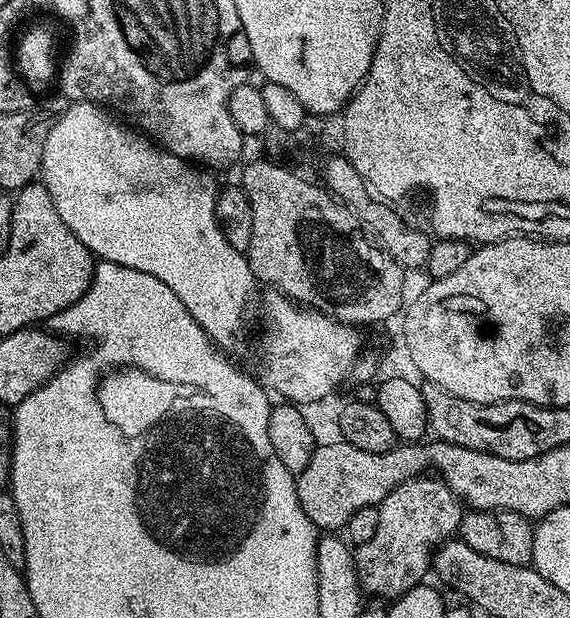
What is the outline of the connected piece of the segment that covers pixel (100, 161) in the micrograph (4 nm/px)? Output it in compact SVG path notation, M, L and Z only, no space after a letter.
M74 101L68 107L70 109L58 121L54 120L50 124L47 143L43 145L43 159L39 174L40 180L51 195L51 203L55 207L55 211L59 211L59 219L63 219L63 223L67 223L67 227L71 227L71 231L77 236L79 243L83 243L83 247L87 247L94 258L119 263L123 267L131 267L137 273L146 273L151 275L155 281L167 283L167 287L171 287L171 291L175 291L175 295L179 295L179 303L183 303L183 307L187 307L187 311L193 316L195 323L199 323L201 330L209 336L209 340L222 350L231 348L249 321L249 304L253 301L255 278L249 266L248 256L235 251L235 247L231 247L231 243L227 243L221 225L217 222L215 203L219 185L213 182L214 174L186 161L184 157L176 157L173 153L168 153L148 136L134 131L128 124L122 123L112 112L106 111L100 105L92 105L90 101Z

